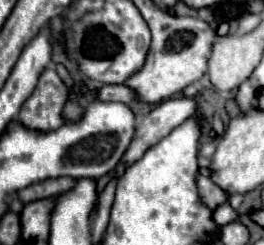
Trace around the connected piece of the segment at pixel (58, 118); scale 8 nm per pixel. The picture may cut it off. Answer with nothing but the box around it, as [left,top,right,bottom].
[18,69,70,131]

